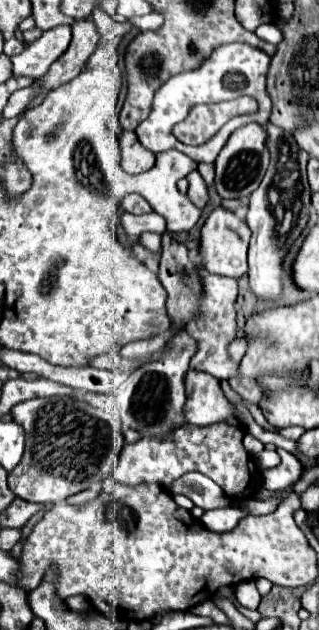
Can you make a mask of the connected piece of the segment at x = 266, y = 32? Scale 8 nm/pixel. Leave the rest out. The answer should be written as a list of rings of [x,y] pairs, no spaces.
[[[264,24],[264,26],[258,26],[256,28],[256,34],[266,40],[266,42],[272,42],[272,44],[278,44],[282,40],[282,32],[274,26],[274,24]]]

